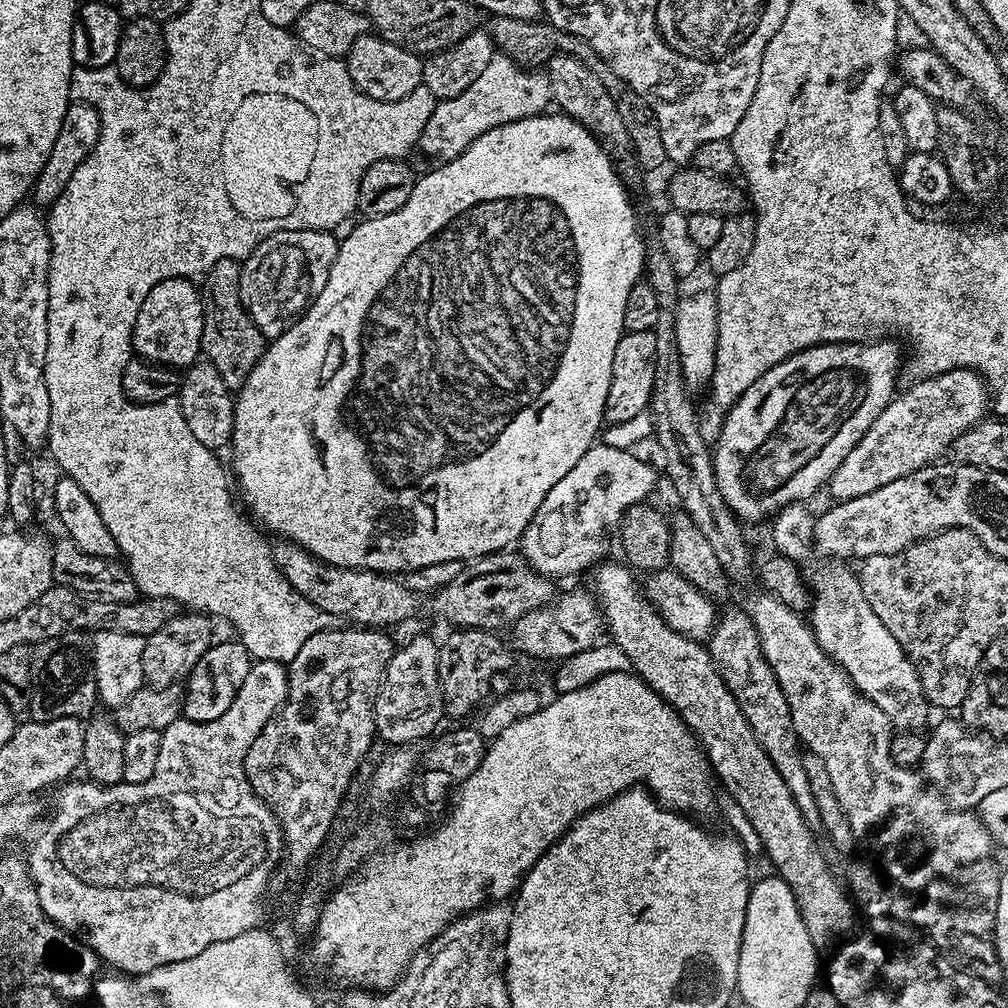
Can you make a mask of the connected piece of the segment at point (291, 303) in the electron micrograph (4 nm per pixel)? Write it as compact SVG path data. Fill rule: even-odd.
M282 230L267 236L250 255L243 257L240 264L240 301L244 312L265 338L283 334L293 320L304 315L304 309L326 286L326 278L330 278L330 266L334 266L334 258L340 249L337 237L332 236L335 235L328 230Z

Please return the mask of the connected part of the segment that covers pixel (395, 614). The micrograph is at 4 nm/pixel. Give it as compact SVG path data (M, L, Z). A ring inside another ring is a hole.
M277 539L271 545L270 555L276 568L290 582L292 589L302 598L314 602L324 612L329 612L333 618L345 616L345 621L356 626L367 626L377 630L387 629L408 620L411 616L420 616L421 593L411 592L404 585L403 579L392 574L371 572L365 568L339 568L311 556L302 546L291 540Z

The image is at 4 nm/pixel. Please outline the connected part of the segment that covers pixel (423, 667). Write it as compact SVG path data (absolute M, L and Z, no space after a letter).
M425 634L414 638L414 642L399 645L388 659L384 681L376 695L376 734L381 741L389 740L389 745L412 746L423 736L431 737L444 716L442 690L438 682L440 650L437 641L432 641L430 636Z

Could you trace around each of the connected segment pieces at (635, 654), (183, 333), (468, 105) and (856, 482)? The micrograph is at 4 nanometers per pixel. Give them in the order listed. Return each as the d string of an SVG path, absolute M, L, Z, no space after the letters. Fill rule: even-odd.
M601 562L595 565L594 571L591 573L591 576L593 576L592 585L590 585L590 588L595 595L597 605L602 613L602 620L606 625L606 632L609 632L609 634L612 635L609 636L611 643L618 645L618 647L624 651L625 661L627 661L629 665L632 663L632 665L630 665L631 671L635 673L635 675L639 676L640 679L645 680L649 688L652 688L664 698L665 702L670 707L672 707L672 709L674 709L678 715L680 715L683 727L687 728L688 731L696 737L700 747L704 750L705 756L708 758L709 765L715 774L715 777L718 779L719 787L721 784L721 786L724 787L725 790L728 791L734 799L736 799L735 807L740 811L741 814L743 814L743 816L745 816L745 818L747 818L747 820L750 822L750 826L754 826L754 834L758 834L763 855L765 857L768 855L769 862L772 863L774 867L776 867L773 868L775 875L779 876L780 879L787 882L790 886L790 890L796 899L796 911L802 914L802 922L806 922L806 930L810 934L812 941L814 941L814 943L818 946L824 946L824 943L826 943L827 940L834 939L835 936L839 934L839 932L850 931L852 928L852 908L854 912L854 904L850 899L849 893L845 891L845 889L842 887L842 884L842 889L840 889L840 884L838 881L836 881L835 874L832 873L830 869L828 869L828 864L826 861L824 861L824 856L822 853L820 853L819 846L816 845L816 837L818 837L817 833L812 831L810 826L806 824L806 819L802 818L802 813L798 808L798 804L791 796L790 790L787 789L786 782L783 781L782 774L780 774L775 768L774 762L770 759L770 757L767 756L766 750L762 748L758 742L758 739L756 739L754 734L751 732L750 723L743 716L742 710L739 709L738 702L735 700L734 694L732 694L730 690L727 689L726 682L724 682L719 676L719 672L715 668L714 662L711 660L711 654L709 654L707 647L705 647L701 641L686 638L682 634L678 634L674 630L670 630L670 626L666 626L664 619L661 618L661 616L656 613L655 608L653 608L652 605L648 603L645 595L642 593L641 585L640 588L638 585L636 585L636 580L634 578L636 576L634 575L633 569L631 567L625 566L623 563L620 563L621 565L608 563L609 562Z
M163 280L154 286L154 290L150 290L150 294L146 294L146 302L142 302L138 310L132 331L133 353L150 364L164 364L167 368L177 370L187 369L197 363L201 355L203 325L204 297L201 289L191 280Z
M497 54L490 58L486 70L458 98L442 100L434 106L430 122L420 135L419 151L433 156L436 162L447 162L462 155L475 140L488 130L518 122L522 118L541 115L554 97L547 75L540 70L529 70L525 65L511 60L509 56Z
M952 368L948 372L940 373L939 376L921 379L909 392L902 392L888 403L882 414L878 414L874 426L866 430L858 446L850 450L850 454L842 460L842 466L838 466L838 470L832 475L830 489L832 488L837 501L862 498L898 478L906 478L937 463L943 457L940 455L943 452L947 453L963 432L969 432L975 424L985 419L987 412L984 411L989 411L990 408L990 393L983 379L968 368Z

